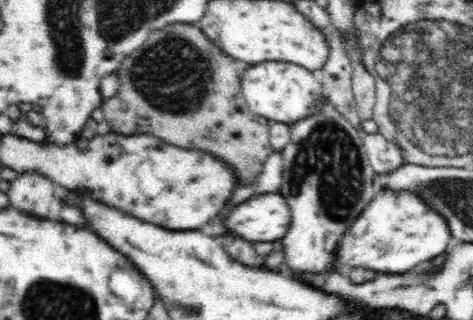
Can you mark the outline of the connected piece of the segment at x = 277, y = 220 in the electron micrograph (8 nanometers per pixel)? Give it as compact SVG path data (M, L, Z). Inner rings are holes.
M276 193L262 194L230 208L226 228L248 242L274 242L290 226L290 208Z

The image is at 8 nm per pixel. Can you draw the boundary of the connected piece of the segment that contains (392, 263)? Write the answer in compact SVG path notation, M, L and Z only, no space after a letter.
M382 189L356 218L352 230L338 242L336 262L388 274L402 274L442 254L450 240L448 223L409 190Z

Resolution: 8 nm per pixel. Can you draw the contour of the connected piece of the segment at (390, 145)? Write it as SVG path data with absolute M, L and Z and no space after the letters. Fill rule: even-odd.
M382 133L363 134L363 139L370 164L378 176L406 163L401 150Z

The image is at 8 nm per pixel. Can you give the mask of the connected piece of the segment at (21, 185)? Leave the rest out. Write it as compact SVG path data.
M36 171L23 172L10 182L7 195L10 205L42 219L56 219L56 200L60 191L52 179Z

